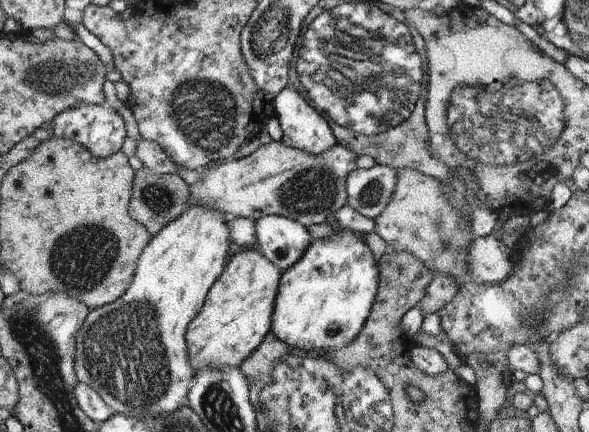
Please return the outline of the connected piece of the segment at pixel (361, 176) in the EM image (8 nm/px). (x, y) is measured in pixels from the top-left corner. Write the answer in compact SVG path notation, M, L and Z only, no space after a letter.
M377 164L369 170L353 170L346 181L347 205L374 220L391 201L397 174L397 169Z

